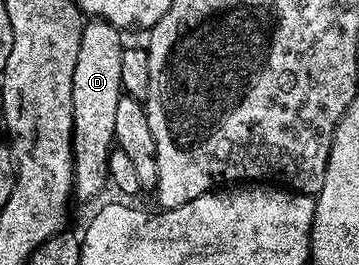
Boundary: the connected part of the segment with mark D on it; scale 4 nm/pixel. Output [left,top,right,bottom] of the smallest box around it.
[71,19,125,200]

